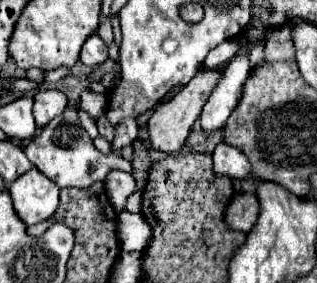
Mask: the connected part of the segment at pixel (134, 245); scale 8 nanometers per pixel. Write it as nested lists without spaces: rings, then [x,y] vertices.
[[[122,212],[118,216],[118,242],[124,252],[140,252],[150,242],[150,226],[142,214]]]

